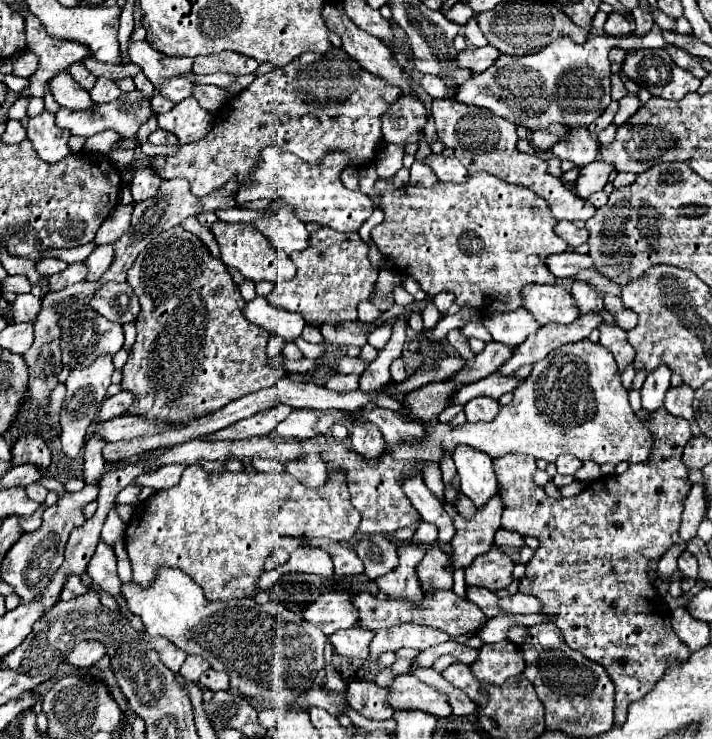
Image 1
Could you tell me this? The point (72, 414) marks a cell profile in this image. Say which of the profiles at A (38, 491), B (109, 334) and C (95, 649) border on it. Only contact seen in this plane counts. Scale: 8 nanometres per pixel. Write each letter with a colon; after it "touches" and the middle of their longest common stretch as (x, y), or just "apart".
A: apart
B: touches (93, 361)
C: apart

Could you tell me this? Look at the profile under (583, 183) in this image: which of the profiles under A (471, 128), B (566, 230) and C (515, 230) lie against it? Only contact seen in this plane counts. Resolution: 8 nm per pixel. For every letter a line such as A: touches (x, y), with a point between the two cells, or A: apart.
A: touches (578, 195)
B: apart
C: apart

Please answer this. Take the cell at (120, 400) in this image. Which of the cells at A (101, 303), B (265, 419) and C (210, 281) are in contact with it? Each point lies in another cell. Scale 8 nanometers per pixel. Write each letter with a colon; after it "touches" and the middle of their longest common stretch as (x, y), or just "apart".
A: apart
B: apart
C: touches (133, 394)

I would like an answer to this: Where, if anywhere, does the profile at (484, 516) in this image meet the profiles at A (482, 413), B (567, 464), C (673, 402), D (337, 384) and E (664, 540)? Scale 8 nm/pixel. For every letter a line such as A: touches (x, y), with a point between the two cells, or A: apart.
A: apart
B: apart
C: apart
D: apart
E: touches (503, 507)

